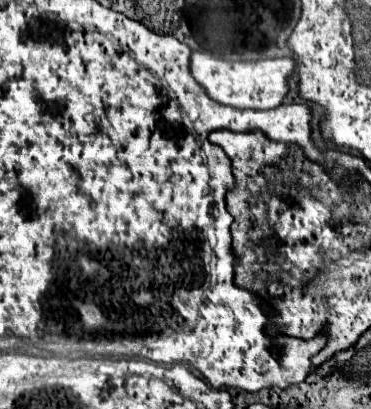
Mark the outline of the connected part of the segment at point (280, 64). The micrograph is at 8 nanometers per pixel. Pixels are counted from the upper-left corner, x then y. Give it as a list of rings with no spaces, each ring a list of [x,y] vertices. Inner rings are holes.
[[[195,50],[191,56],[191,72],[199,84],[207,90],[207,94],[227,106],[233,108],[251,108],[251,110],[269,110],[277,108],[285,102],[285,96],[289,92],[289,78],[295,72],[295,60],[285,58],[273,58],[273,60],[257,60],[257,62],[231,62],[217,58],[209,52]]]

